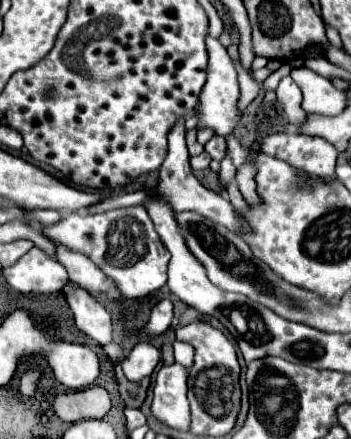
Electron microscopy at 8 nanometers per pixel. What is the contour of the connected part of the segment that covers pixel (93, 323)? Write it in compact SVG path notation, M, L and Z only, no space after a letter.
M81 290L67 294L67 304L74 315L77 328L99 345L104 346L113 340L110 314L93 299L87 298Z

